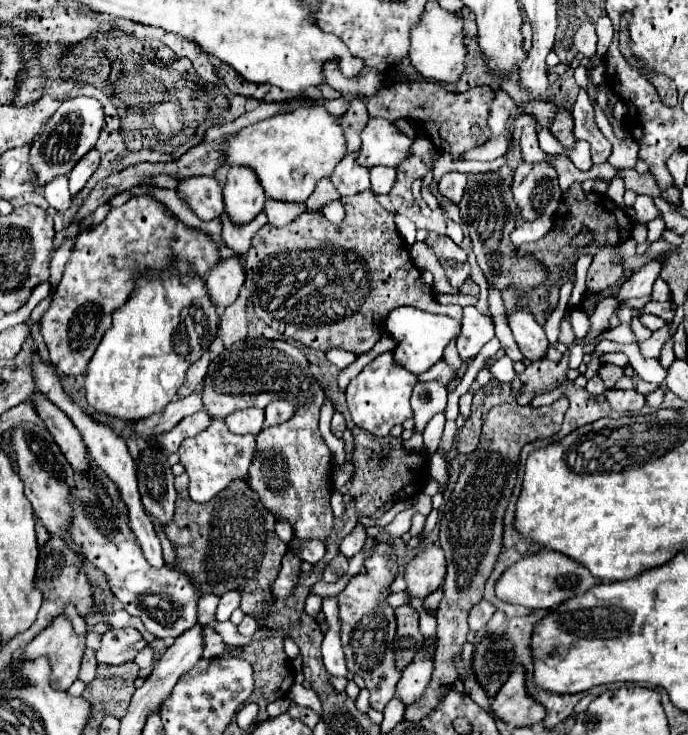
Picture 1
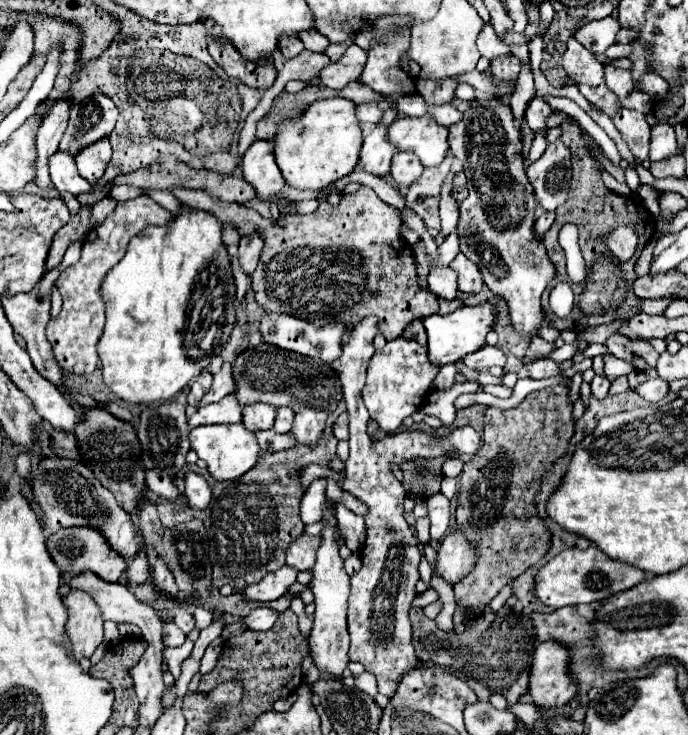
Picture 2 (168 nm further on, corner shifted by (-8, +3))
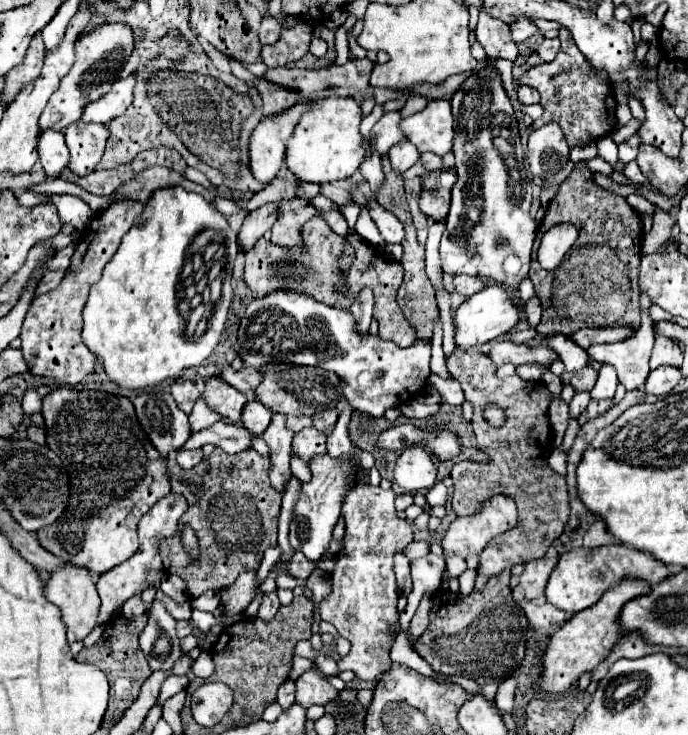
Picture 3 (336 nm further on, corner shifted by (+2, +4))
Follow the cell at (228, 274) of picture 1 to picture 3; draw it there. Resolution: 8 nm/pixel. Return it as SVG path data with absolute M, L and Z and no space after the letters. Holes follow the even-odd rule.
M274 201L274 203L266 203L266 205L258 207L256 211L252 211L246 217L246 221L238 233L238 243L244 251L248 251L248 247L254 245L276 223L278 211L280 211L280 203Z

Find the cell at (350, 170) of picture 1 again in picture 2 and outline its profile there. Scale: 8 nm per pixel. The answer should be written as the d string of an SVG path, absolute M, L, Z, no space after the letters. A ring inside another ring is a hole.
M378 126L364 138L356 170L362 168L372 176L384 178L390 172L390 160L394 152L396 148L392 148L392 144L388 144L386 140L386 128Z

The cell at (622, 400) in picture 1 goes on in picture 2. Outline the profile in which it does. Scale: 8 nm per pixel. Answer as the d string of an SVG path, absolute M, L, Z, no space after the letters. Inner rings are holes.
M650 378L644 384L636 386L634 392L648 402L660 402L668 394L668 382L660 380L660 378Z

